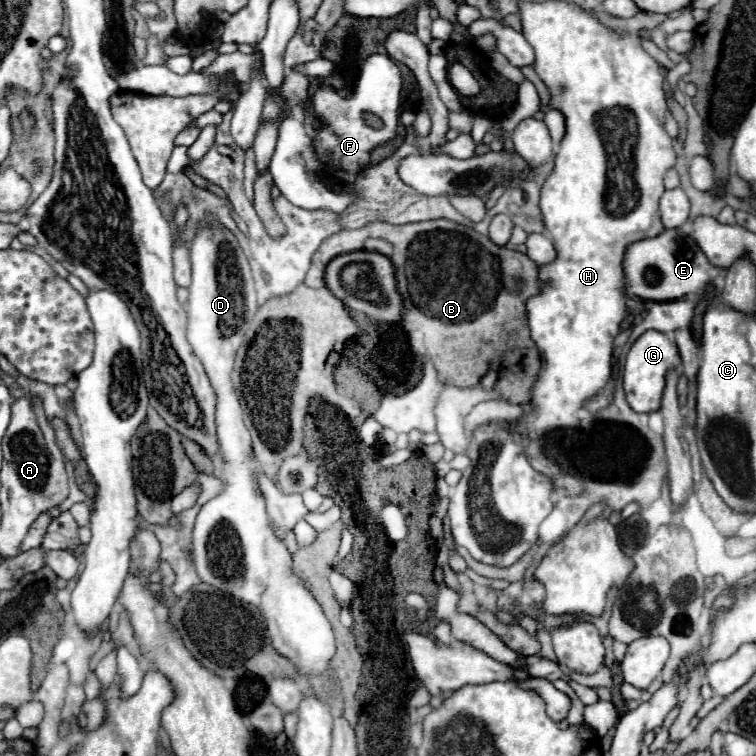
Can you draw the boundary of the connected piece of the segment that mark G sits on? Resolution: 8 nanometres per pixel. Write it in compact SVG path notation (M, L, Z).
M646 331L628 351L626 363L624 363L624 393L630 407L638 413L650 413L658 411L662 403L662 393L666 387L666 373L670 369L676 369L682 365L680 351L676 343L666 335L658 331Z

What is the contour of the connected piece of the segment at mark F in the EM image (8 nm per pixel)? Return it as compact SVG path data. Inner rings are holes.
M370 55L362 65L362 73L354 91L348 98L342 98L330 87L320 87L312 97L314 113L324 121L320 129L316 129L320 139L314 139L314 147L318 157L330 167L354 169L360 173L370 159L370 149L381 145L396 136L401 105L402 75L400 69L388 55ZM364 113L376 115L382 121L382 127L368 127Z

